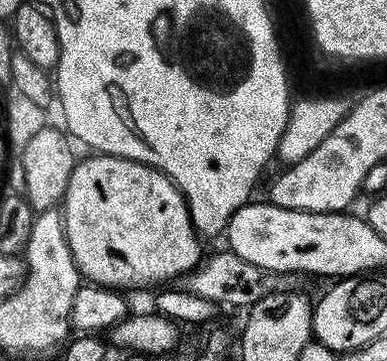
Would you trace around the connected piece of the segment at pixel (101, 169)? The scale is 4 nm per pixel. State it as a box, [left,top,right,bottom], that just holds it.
[63,154,203,288]

